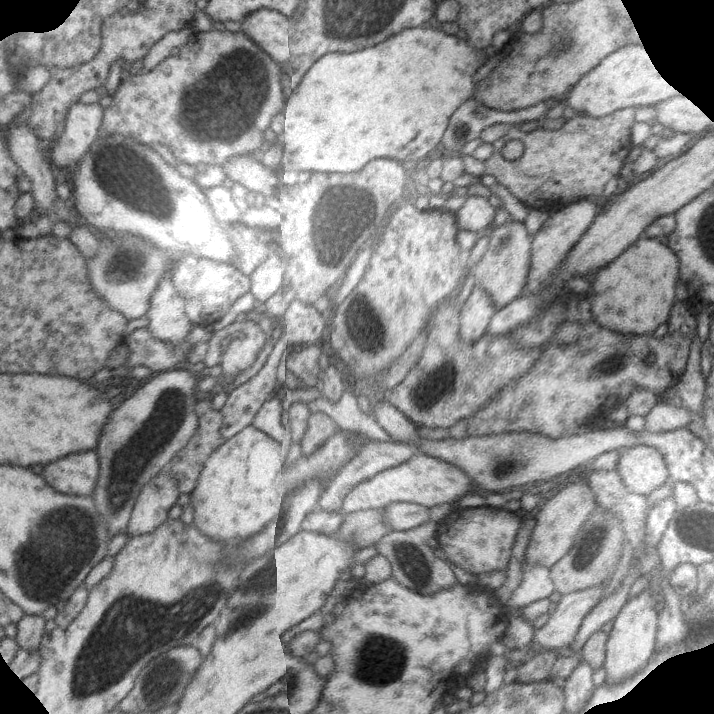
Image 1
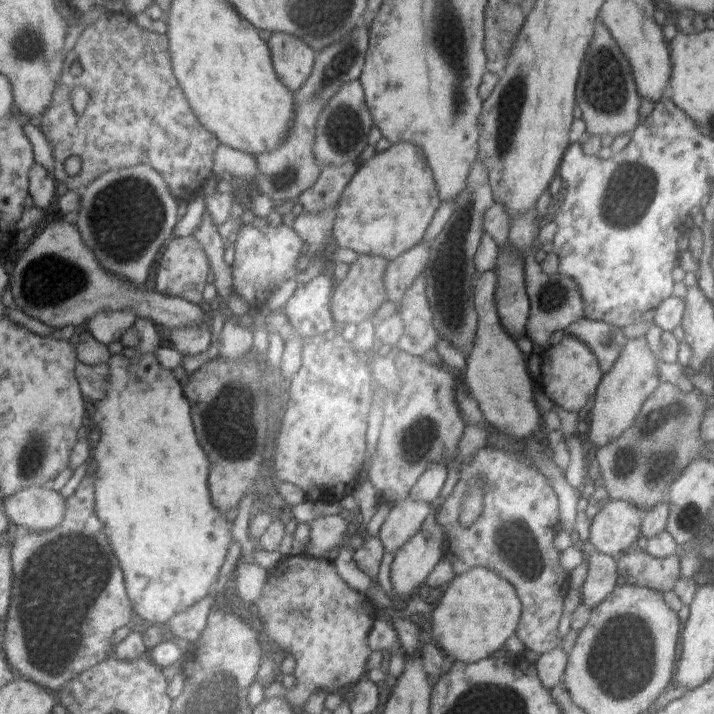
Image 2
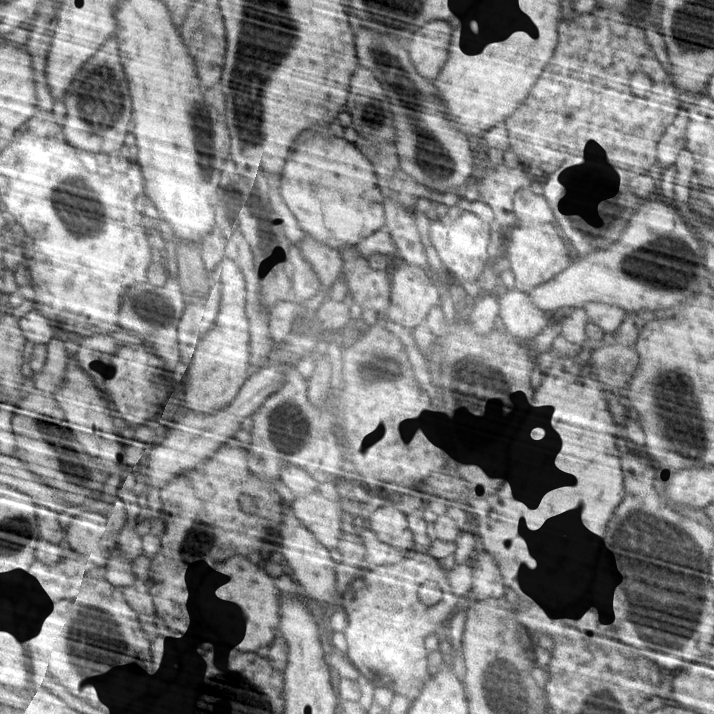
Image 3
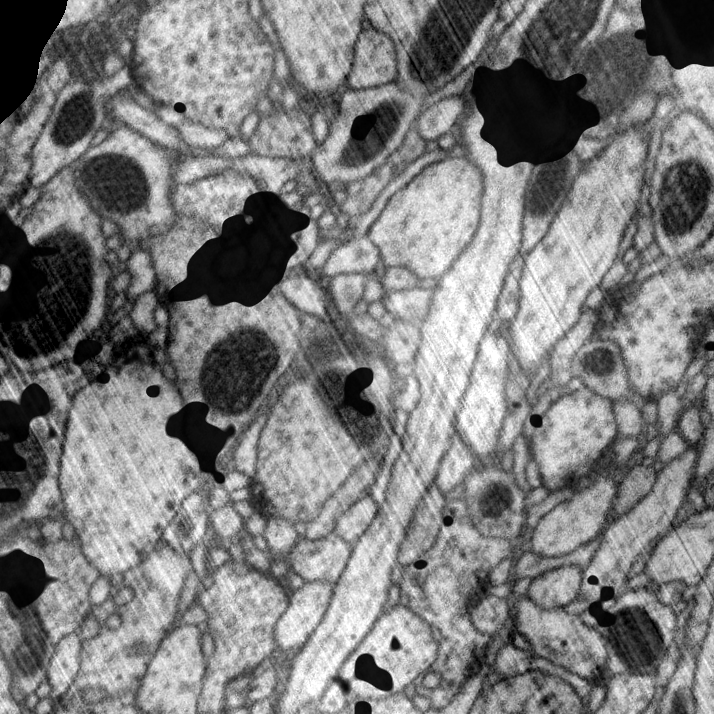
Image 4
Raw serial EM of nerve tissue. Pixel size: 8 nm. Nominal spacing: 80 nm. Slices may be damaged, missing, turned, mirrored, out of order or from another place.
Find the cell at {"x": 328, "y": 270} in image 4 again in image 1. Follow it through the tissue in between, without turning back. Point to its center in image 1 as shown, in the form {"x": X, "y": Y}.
{"x": 268, "y": 419}

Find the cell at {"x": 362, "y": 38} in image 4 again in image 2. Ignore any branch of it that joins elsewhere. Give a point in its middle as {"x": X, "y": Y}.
{"x": 292, "y": 60}

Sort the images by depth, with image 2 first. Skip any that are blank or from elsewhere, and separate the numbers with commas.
2, 3, 1, 4

